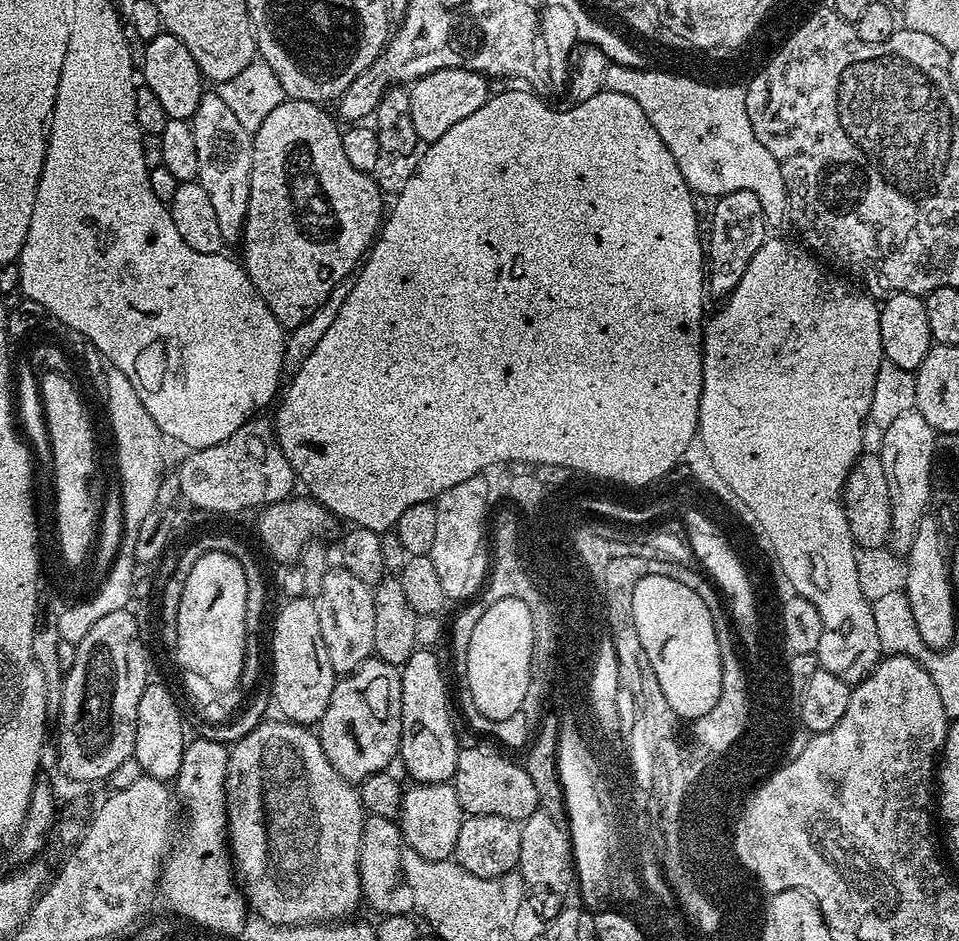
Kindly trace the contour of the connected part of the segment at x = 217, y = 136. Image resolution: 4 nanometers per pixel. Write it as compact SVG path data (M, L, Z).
M205 91L200 97L190 121L194 134L194 147L198 154L198 174L196 180L206 190L210 203L214 205L214 214L218 218L218 230L222 234L225 245L239 245L244 235L246 210L250 206L250 170L252 169L253 133L242 130L238 117L222 102L219 91Z

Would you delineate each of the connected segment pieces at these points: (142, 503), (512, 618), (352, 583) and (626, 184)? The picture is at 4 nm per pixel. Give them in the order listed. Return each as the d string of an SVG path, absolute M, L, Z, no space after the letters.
M109 367L107 371L108 373L102 376L102 382L109 387L109 391L105 392L102 398L112 408L113 424L116 425L116 435L120 439L120 462L123 465L125 497L125 508L121 510L123 527L119 548L113 558L112 566L108 569L108 575L99 581L95 595L88 598L93 600L88 600L85 604L72 602L67 615L60 621L58 626L60 639L75 645L80 644L82 638L86 638L86 634L90 634L90 626L94 626L98 618L106 618L106 614L123 612L129 607L128 589L131 579L133 540L136 539L136 531L145 513L152 507L153 497L158 496L162 479L162 471L160 472L162 433L158 430L154 418L150 418L146 406L142 406L142 398L138 398L134 386L130 386L130 378L126 378L122 370L114 367Z
M516 597L502 598L479 619L462 670L468 683L466 693L486 718L510 718L512 709L520 704L520 696L524 696L524 680L528 680L528 645L533 644L534 622L530 609Z
M342 566L333 567L322 578L322 590L314 597L314 603L322 642L326 642L326 654L330 654L330 666L334 666L337 677L349 676L362 662L373 659L374 598L366 582L354 578Z
M605 90L605 91L602 91L602 92L599 92L599 93L598 93L598 94L594 94L594 98L586 98L586 102L582 102L582 103L581 103L581 104L572 104L572 105L571 105L571 106L567 106L567 107L568 107L568 108L564 108L564 109L562 109L562 110L561 110L561 112L559 112L559 110L558 110L558 109L556 109L556 108L551 108L551 106L550 106L550 105L548 105L548 104L543 104L543 102L542 102L542 101L540 101L540 100L539 100L539 98L538 98L538 97L536 97L536 96L535 96L535 94L534 94L534 93L532 93L532 92L500 92L500 93L498 93L498 94L497 94L497 96L496 96L496 93L495 93L495 94L492 94L492 95L489 95L489 97L488 97L488 100L487 100L487 101L486 101L486 103L484 103L484 104L483 104L483 105L482 105L482 106L481 106L481 107L480 107L480 108L479 108L479 109L478 109L478 110L474 110L474 114L470 114L470 115L469 115L469 116L468 116L468 117L467 117L467 118L462 118L462 122L458 122L458 123L456 123L456 124L455 124L455 125L454 125L454 126L450 126L450 130L446 130L446 134L442 134L442 138L438 138L438 139L437 139L437 140L433 140L433 141L431 141L431 143L429 143L429 144L428 144L428 145L427 145L427 147L425 147L425 148L428 148L428 149L426 149L426 150L425 150L425 152L424 152L424 157L422 157L422 158L421 158L421 160L420 160L420 161L418 161L418 162L417 162L417 164L416 164L416 169L414 169L414 170L413 170L413 172L412 172L412 173L410 173L410 174L409 174L409 176L408 176L408 181L406 181L406 182L405 182L405 184L404 184L404 185L402 185L402 186L401 186L401 188L400 188L400 193L398 193L398 194L397 194L397 196L396 196L396 201L394 201L394 202L393 202L393 204L392 204L392 201L391 201L391 204L390 204L390 207L389 207L389 208L388 208L388 209L387 209L387 212L386 212L386 215L385 215L385 216L384 216L384 217L383 217L383 220L382 220L382 227L381 227L381 229L380 229L380 231L379 231L379 233L378 233L378 235L377 235L377 237L376 237L376 239L375 239L375 241L374 241L374 243L373 243L373 245L372 245L372 247L371 247L371 249L370 249L370 251L369 251L369 253L368 253L368 255L367 255L367 257L366 257L366 259L365 259L365 260L364 260L364 261L363 261L363 264L362 264L362 267L361 267L361 268L360 268L360 269L359 269L359 271L357 271L357 272L356 272L356 273L355 273L355 276L354 276L354 279L353 279L353 280L352 280L352 289L351 289L351 290L350 290L350 294L346 294L346 300L345 300L345 302L344 302L344 303L343 303L343 304L342 304L342 308L341 308L341 310L339 310L339 311L338 311L338 316L337 316L337 318L335 318L335 320L334 320L334 322L333 322L333 323L331 323L331 325L330 325L330 326L326 326L326 327L325 327L325 328L324 328L324 329L323 329L323 330L322 330L322 338L321 338L321 339L320 339L320 340L319 340L319 341L318 341L318 346L315 346L315 348L314 348L314 350L311 350L311 351L310 351L310 354L309 354L309 356L308 356L308 357L306 357L306 358L305 358L305 360L304 360L304 361L303 361L303 362L302 362L302 363L301 363L301 364L300 364L300 366L299 366L299 367L298 367L298 368L296 368L296 369L295 369L295 371L293 371L293 372L292 372L292 373L291 373L291 376L292 376L292 381L290 381L290 382L289 382L289 384L288 384L288 381L287 381L287 384L286 384L286 387L285 387L285 388L284 388L284 389L283 389L283 392L282 392L282 395L281 395L281 396L280 396L280 397L279 397L279 400L278 400L278 403L277 403L277 404L276 404L276 405L275 405L275 408L276 408L276 407L277 407L277 408L276 408L276 418L275 418L275 417L274 417L274 429L275 429L275 436L276 436L276 440L277 440L277 442L278 442L278 443L279 443L279 444L280 444L280 448L281 448L281 450L282 450L282 454L284 454L284 455L285 455L285 456L286 456L286 458L287 458L287 459L288 459L288 460L289 460L289 462L290 462L290 466L291 466L291 467L292 467L292 468L293 468L293 470L294 470L294 472L295 472L295 479L296 479L296 480L297 480L297 481L299 481L299 483L300 483L300 484L301 484L301 485L302 485L302 483L304 483L304 484L305 484L305 486L306 486L306 487L308 487L308 490L306 490L306 492L307 492L307 495L308 495L308 496L309 496L309 497L311 497L311 498L312 498L312 499L314 499L314 500L316 500L316 501L317 501L317 502L318 502L318 503L320 503L320 504L321 504L321 506L322 506L322 507L324 507L324 508L327 508L327 509L328 509L328 510L329 510L329 512L331 512L331 513L332 513L332 515L334 515L334 516L335 516L335 517L337 517L337 518L339 518L339 519L340 519L340 520L341 520L341 521L344 521L344 520L349 520L349 521L348 521L348 522L347 522L347 523L348 523L348 524L349 524L349 525L352 525L352 526L355 526L355 527L357 527L357 528L365 528L365 529L366 529L366 530L374 530L374 531L375 531L375 532L378 532L378 533L381 533L381 534L383 534L383 533L385 533L385 532L387 532L387 531L389 531L389 530L392 530L392 529L395 529L395 526L396 526L396 523L397 523L397 522L398 522L398 518L402 518L402 513L403 513L403 512L404 512L404 511L406 511L406 510L410 510L410 506L418 506L418 505L419 505L419 504L427 504L427 503L429 503L429 502L432 502L432 501L435 501L435 499L436 499L436 497L437 497L437 496L441 496L441 495L442 495L442 493L443 493L443 492L445 492L445 491L446 491L446 490L450 490L450 486L458 486L458 482L466 482L466 478L474 478L474 477L475 477L475 476L479 476L479 475L481 475L481 472L482 472L482 470L483 470L483 468L484 468L484 467L490 467L490 466L491 466L491 464L492 464L492 463L504 463L504 464L508 464L508 463L509 463L509 462L513 462L513 461L512 461L512 460L521 460L521 462L522 462L522 463L524 463L524 464L528 464L528 466L535 466L535 465L537 465L537 464L542 464L542 463L550 463L550 464L553 464L553 465L554 465L554 466L566 466L566 467L570 467L570 468L573 468L573 469L574 469L574 470L580 470L580 469L581 469L581 468L588 468L588 472L589 472L589 474L596 474L596 475L598 475L598 477L599 477L599 478L601 478L601 480L602 480L602 481L603 481L603 480L610 480L610 481L611 481L611 480L617 480L617 481L618 481L618 482L622 482L622 483L638 483L638 482L644 482L644 481L645 481L645 479L646 479L646 478L648 478L648 479L649 479L649 480L652 480L652 477L654 477L654 476L660 476L660 472L665 472L665 469L668 469L668 467L669 467L669 465L670 465L670 464L671 464L671 463L673 463L673 462L674 462L674 461L675 461L675 458L676 458L676 457L677 457L677 456L678 456L678 454L680 454L680 453L682 453L682 451L683 451L683 450L684 450L684 446L685 446L685 444L686 444L686 436L692 436L692 423L693 423L693 422L694 422L694 418L695 418L695 417L696 417L696 415L698 415L698 413L700 413L700 395L701 395L701 394L702 394L702 374L703 374L703 373L704 373L704 357L703 357L703 355L702 355L702 321L703 321L703 320L704 320L704 319L705 319L705 316L706 316L706 311L705 311L705 312L704 312L704 296L705 296L705 297L706 297L706 248L705 248L705 245L704 245L704 244L703 244L703 243L702 243L702 224L699 224L699 222L698 222L698 221L696 221L696 204L695 204L695 202L694 202L694 201L692 201L692 199L694 199L694 193L693 193L693 191L692 191L692 189L691 189L691 188L689 188L689 187L688 187L688 183L687 183L687 182L686 182L686 178L682 178L682 170L678 170L678 162L674 162L674 154L670 154L670 150L669 150L669 149L668 149L668 147L667 147L667 146L666 146L666 142L662 142L662 138L658 138L658 130L654 130L654 126L650 126L650 118L646 118L646 114L642 114L642 106L638 106L638 102L634 102L634 98L630 98L630 97L629 97L629 96L627 96L627 95L626 95L626 94L618 94L618 93L617 93L617 92L610 92L610 91L607 91L607 90Z

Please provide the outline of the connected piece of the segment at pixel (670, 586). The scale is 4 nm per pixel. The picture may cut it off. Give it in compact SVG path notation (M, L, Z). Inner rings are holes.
M647 576L634 586L633 620L637 628L638 642L641 643L643 659L650 662L662 694L676 718L691 722L704 708L712 708L712 700L716 700L716 688L720 688L723 680L722 662L719 660L718 641L715 638L714 619L706 602L690 590L682 582L665 576Z

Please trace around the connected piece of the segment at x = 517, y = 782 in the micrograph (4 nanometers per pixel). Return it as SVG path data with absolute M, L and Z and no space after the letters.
M461 747L456 763L454 787L465 817L498 814L498 818L523 822L530 819L540 807L538 790L534 790L534 782L530 782L530 774L526 774L523 763L516 761L515 764L488 748Z

